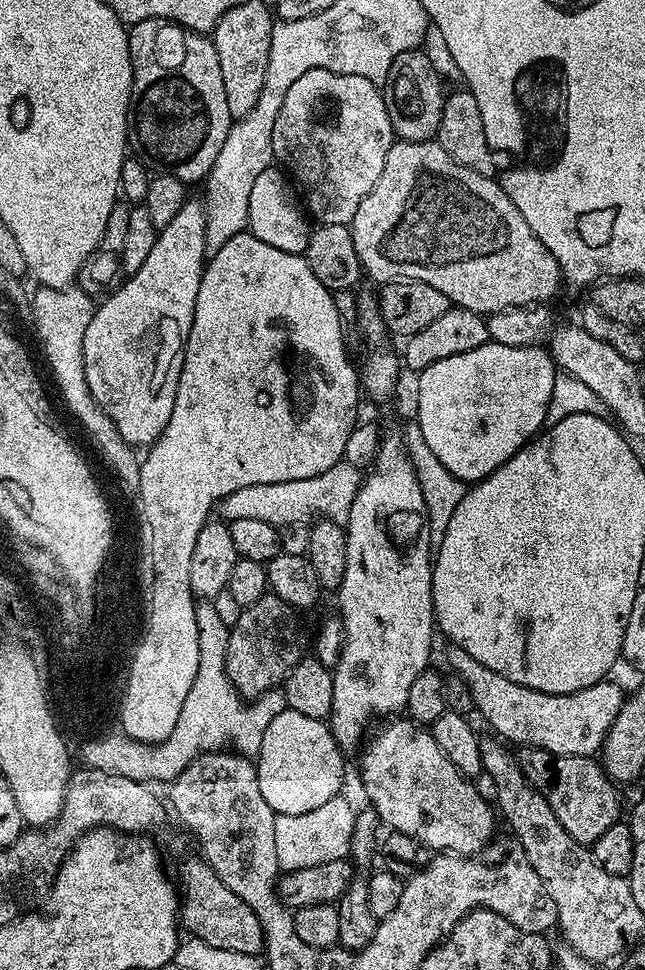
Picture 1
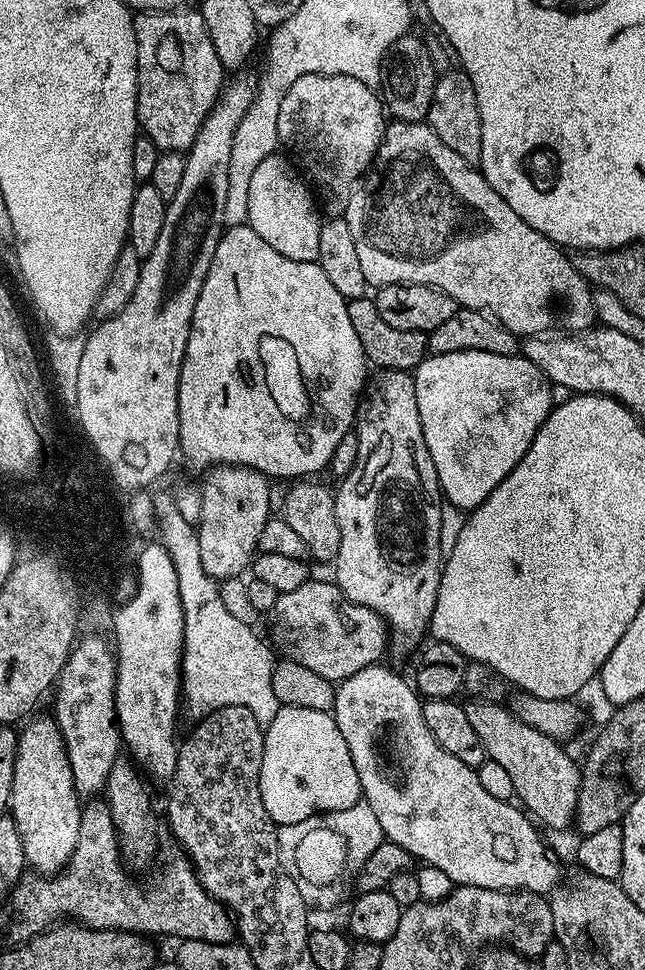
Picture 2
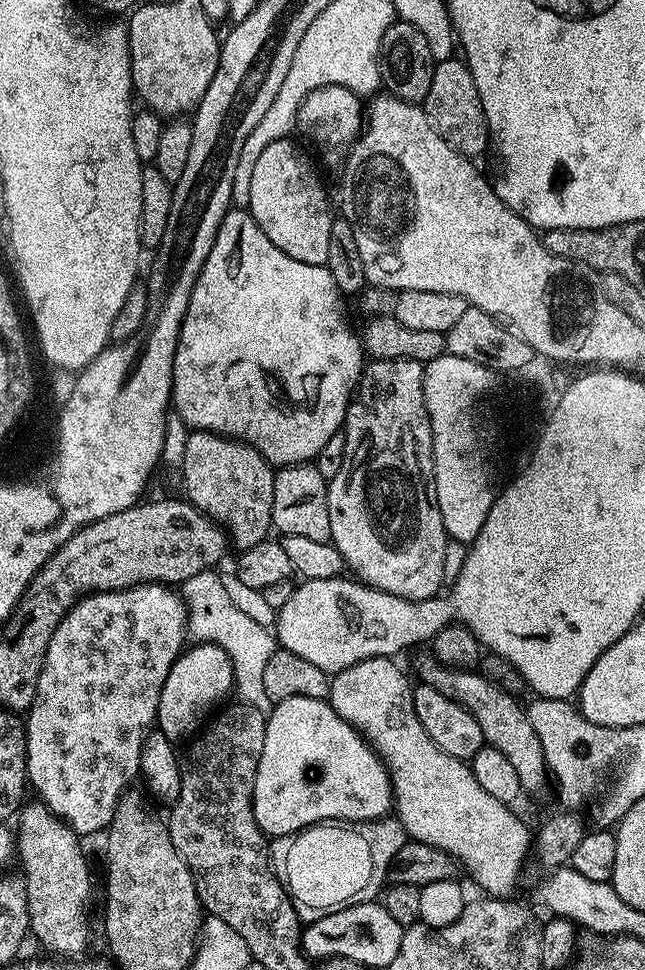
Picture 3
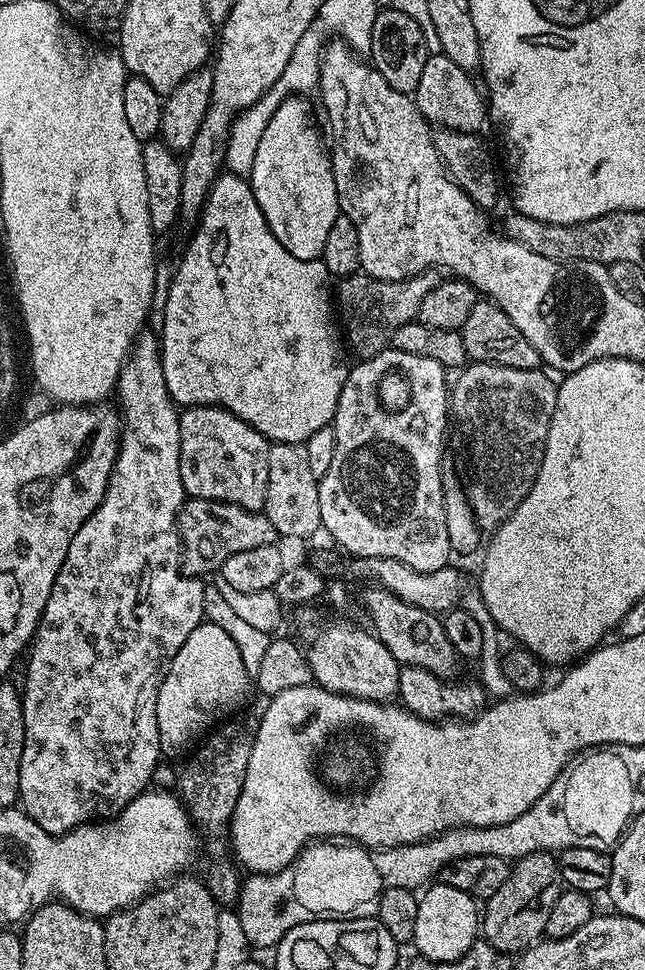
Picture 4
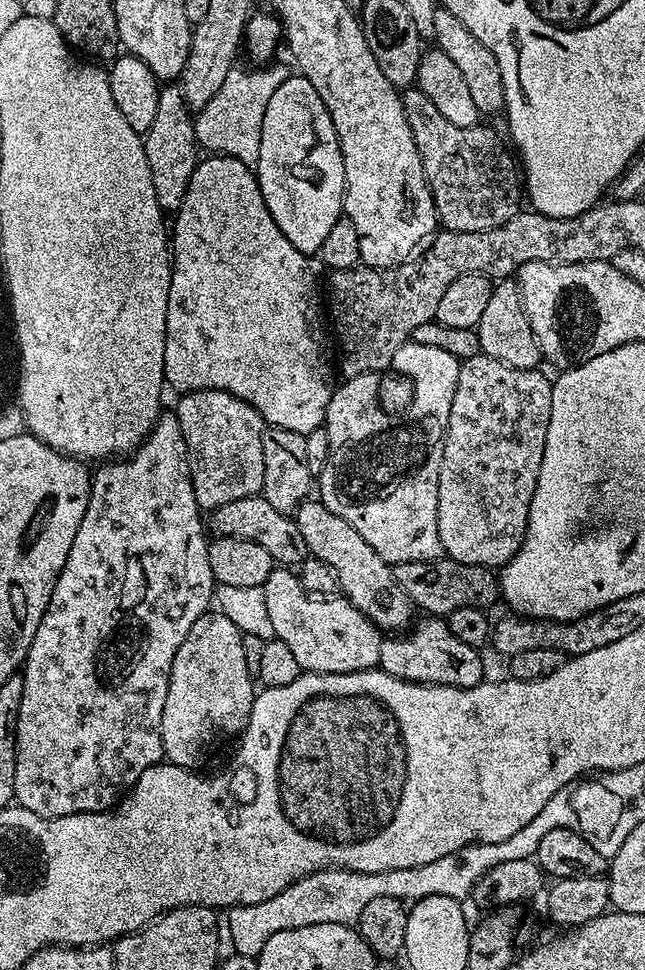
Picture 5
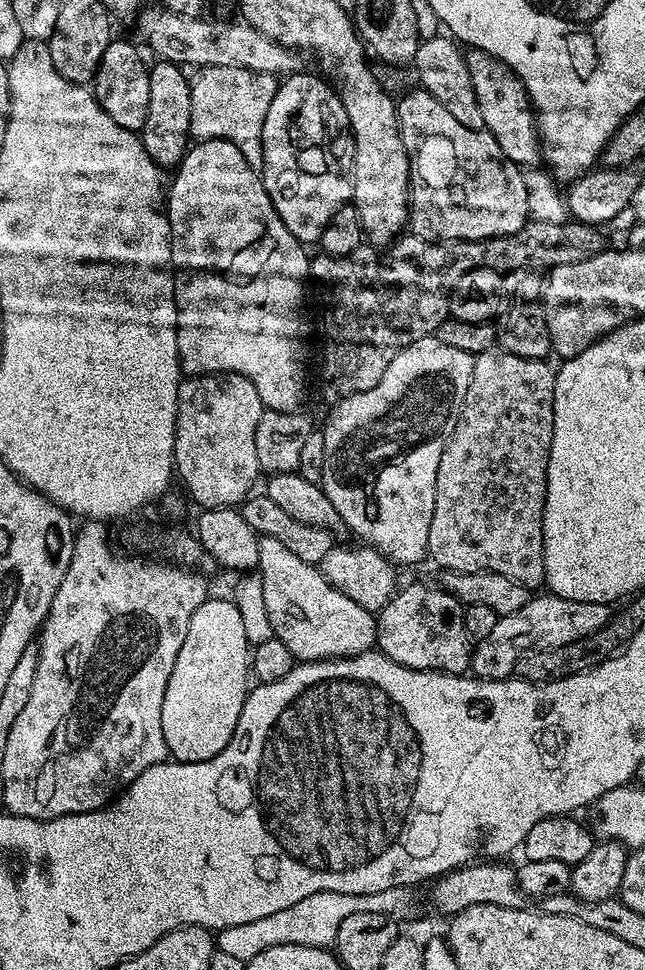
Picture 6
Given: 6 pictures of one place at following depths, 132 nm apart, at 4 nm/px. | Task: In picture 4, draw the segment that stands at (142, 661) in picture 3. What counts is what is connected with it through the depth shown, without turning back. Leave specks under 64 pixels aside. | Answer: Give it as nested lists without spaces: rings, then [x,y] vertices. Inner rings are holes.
[[[59,566],[64,569],[62,572],[59,568],[55,569],[54,582],[52,584],[52,593],[49,594],[48,600],[43,601],[42,608],[48,612],[48,624],[44,625],[44,632],[35,632],[34,636],[40,639],[40,644],[31,641],[30,652],[32,657],[28,660],[28,677],[22,683],[22,699],[24,702],[24,721],[26,722],[26,742],[22,750],[22,770],[20,771],[20,799],[23,811],[36,820],[38,826],[48,831],[68,831],[71,828],[77,828],[80,824],[89,822],[100,822],[105,818],[119,815],[119,813],[128,805],[135,796],[149,787],[148,779],[152,776],[152,771],[156,768],[156,759],[161,759],[162,749],[160,747],[160,735],[158,734],[158,690],[170,670],[170,661],[178,650],[182,650],[182,642],[190,638],[190,630],[194,630],[205,619],[204,614],[204,590],[206,587],[203,579],[194,577],[179,580],[174,572],[160,572],[156,574],[156,586],[163,586],[164,610],[162,612],[152,612],[152,614],[142,614],[138,624],[142,626],[140,630],[116,630],[116,620],[114,616],[102,616],[102,608],[96,608],[90,604],[90,596],[86,594],[88,586],[86,580],[78,580],[76,568],[70,566]]]

